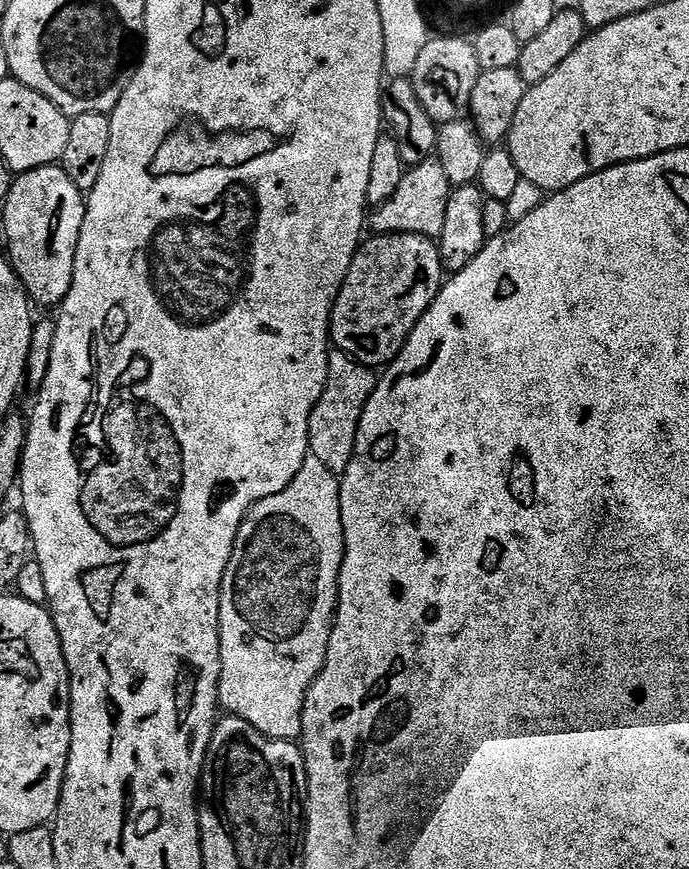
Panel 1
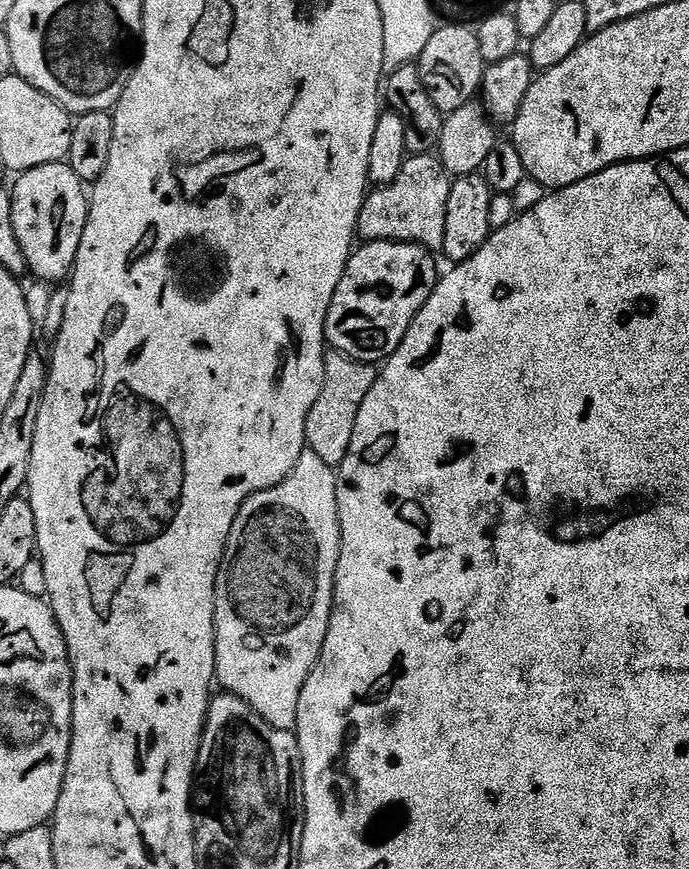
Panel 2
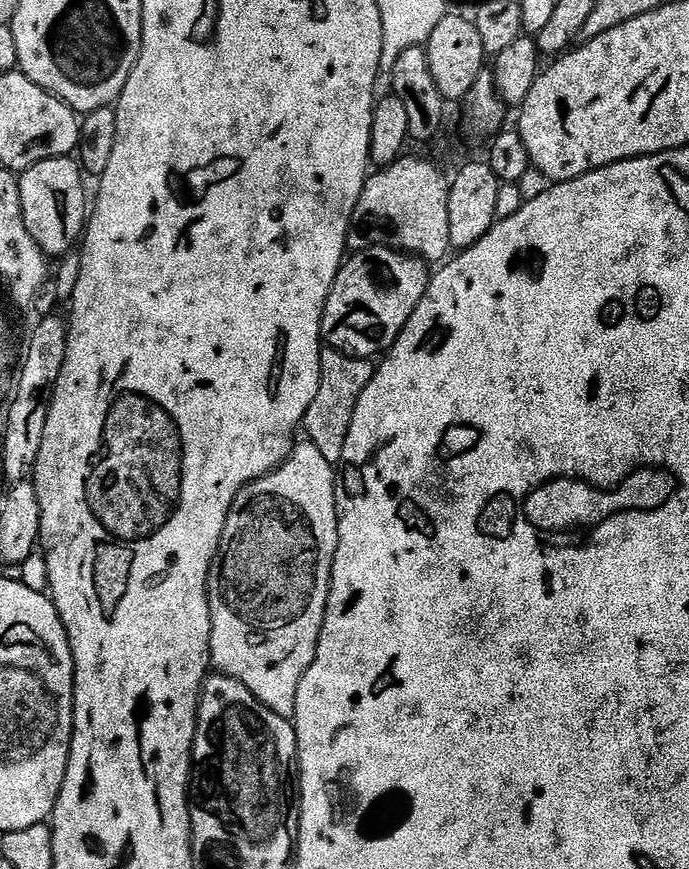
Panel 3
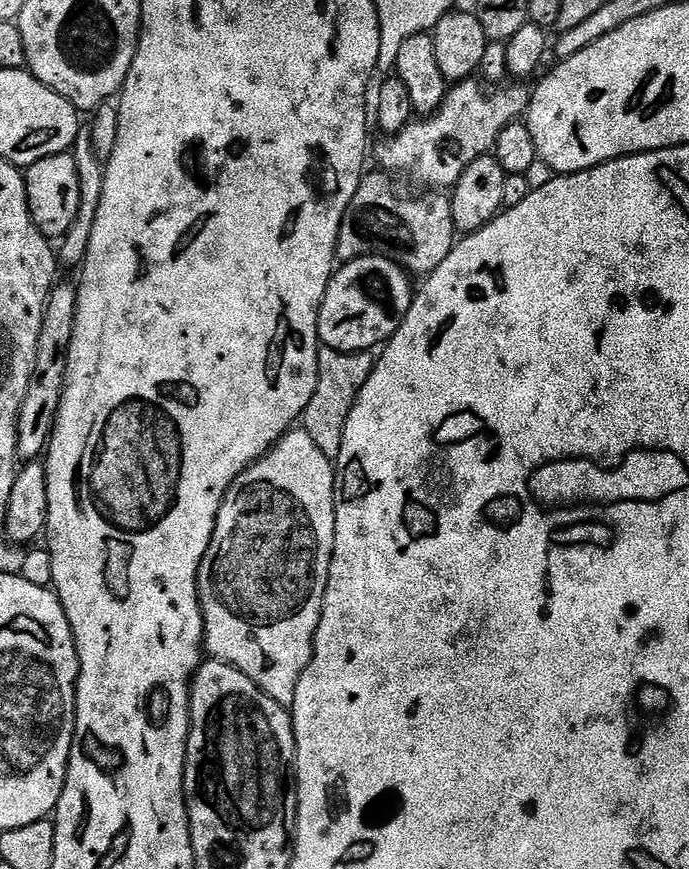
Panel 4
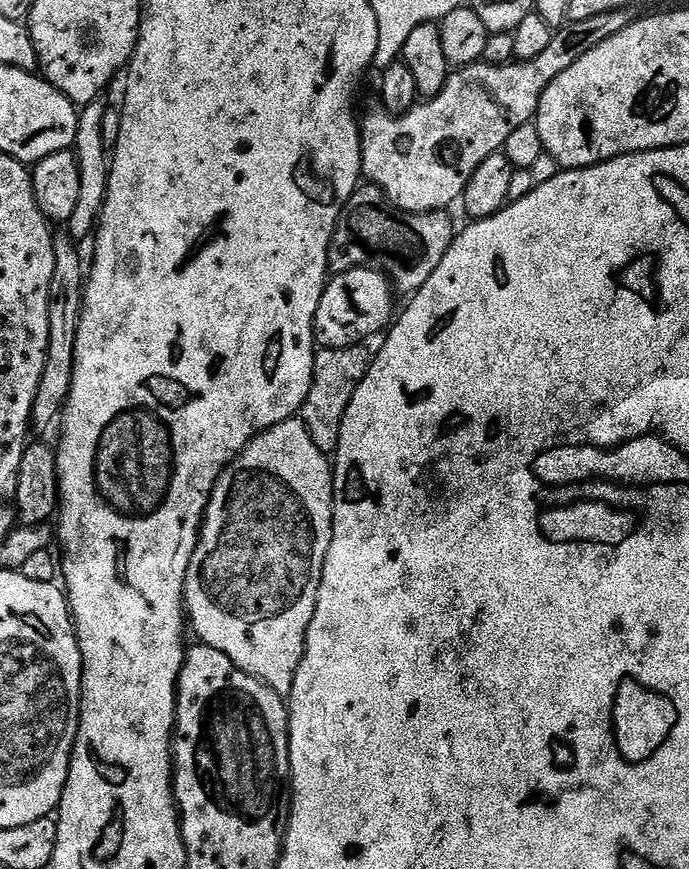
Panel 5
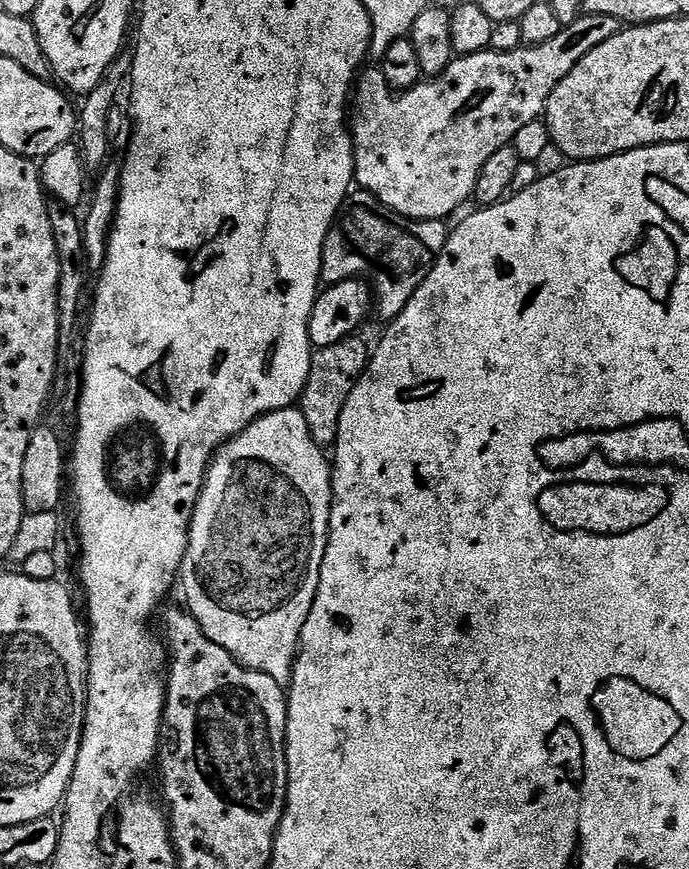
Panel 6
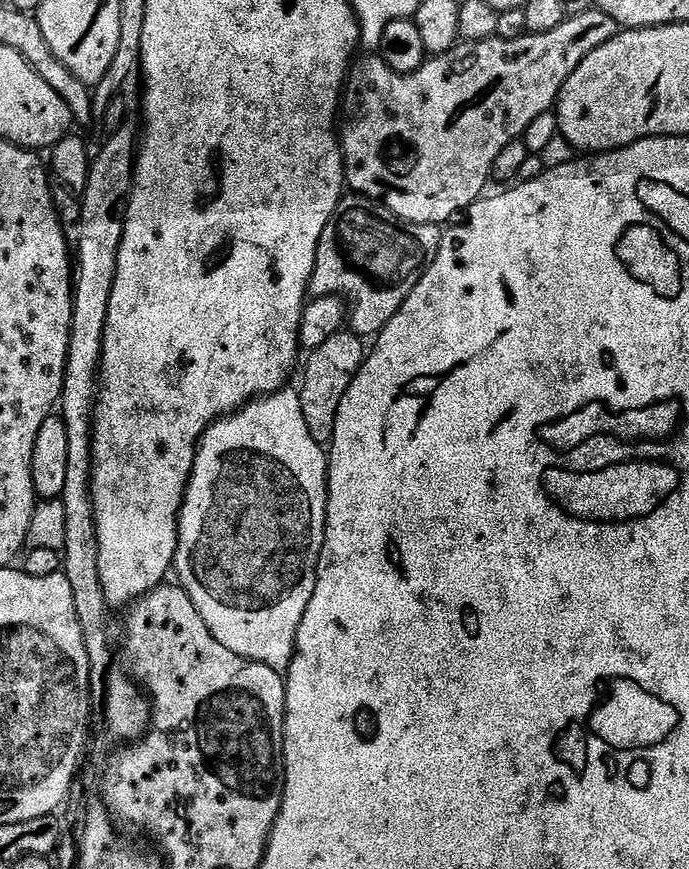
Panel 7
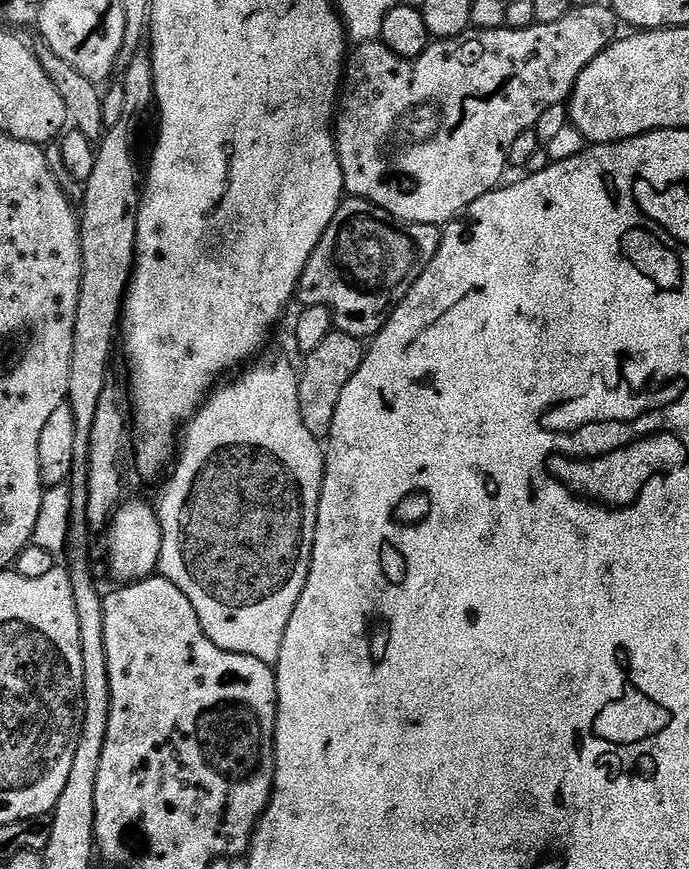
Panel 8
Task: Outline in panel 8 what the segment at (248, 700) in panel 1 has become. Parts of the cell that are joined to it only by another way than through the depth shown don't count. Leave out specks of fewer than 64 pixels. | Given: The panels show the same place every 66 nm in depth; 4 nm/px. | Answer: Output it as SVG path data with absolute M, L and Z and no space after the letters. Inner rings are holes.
M263 360L256 362L261 364L253 363L251 367L244 370L249 372L241 371L239 373L241 376L237 380L230 381L225 388L217 387L205 400L204 405L197 410L195 416L188 421L178 444L178 455L171 469L172 477L165 482L164 489L160 492L160 504L155 505L155 510L162 526L159 575L174 582L174 586L178 586L178 590L182 590L186 598L190 598L198 614L198 622L202 622L202 630L206 630L210 642L214 642L214 646L222 650L230 650L234 654L246 654L250 658L258 658L262 662L275 665L282 650L282 638L286 638L286 626L290 626L290 614L294 614L294 606L298 606L298 598L302 598L302 590L310 574L326 452L321 441L316 440L314 434L310 434L310 430L306 430L306 422L302 422L302 414L298 406L300 377L297 369L295 367L292 369L284 360Z

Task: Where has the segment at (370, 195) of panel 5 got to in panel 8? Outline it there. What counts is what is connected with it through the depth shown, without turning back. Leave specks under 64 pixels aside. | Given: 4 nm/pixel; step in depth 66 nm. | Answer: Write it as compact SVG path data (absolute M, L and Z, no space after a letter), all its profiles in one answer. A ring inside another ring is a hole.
M345 198L341 200L326 234L318 242L306 270L296 287L295 299L305 308L322 306L332 316L335 331L345 332L364 342L377 336L386 326L390 314L406 298L406 294L418 282L418 278L430 266L440 245L441 229L435 224L411 224L390 215L386 210L371 204L369 200Z

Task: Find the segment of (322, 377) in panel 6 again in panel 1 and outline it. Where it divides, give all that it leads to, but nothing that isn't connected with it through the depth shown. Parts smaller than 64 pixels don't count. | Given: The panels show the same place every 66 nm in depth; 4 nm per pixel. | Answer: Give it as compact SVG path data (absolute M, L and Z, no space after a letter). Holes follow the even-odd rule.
M329 351L326 386L310 414L308 427L309 453L318 458L326 470L343 474L346 466L350 466L354 442L358 438L358 422L362 422L362 410L366 410L366 402L370 402L370 394L374 394L377 379L377 373L371 367L360 364L350 354Z

